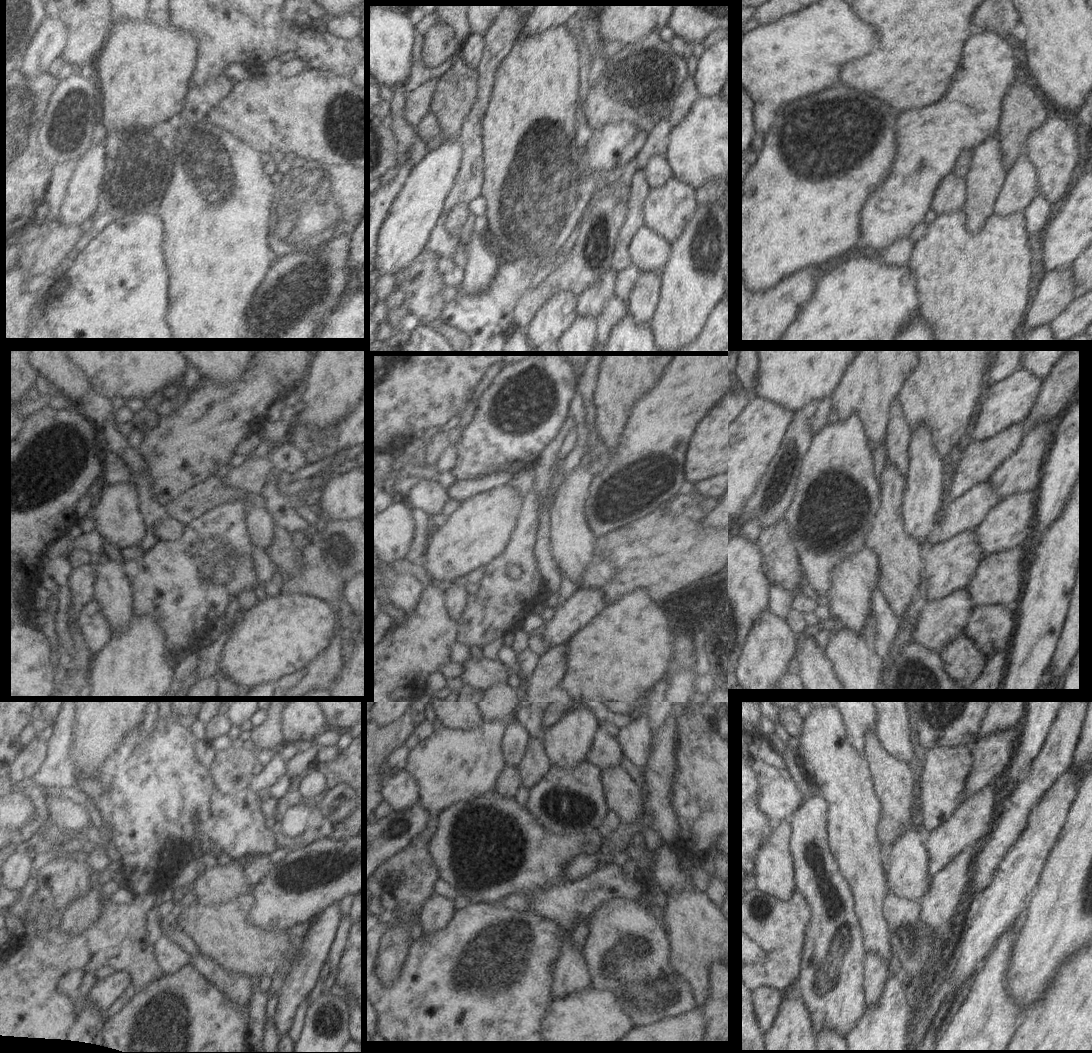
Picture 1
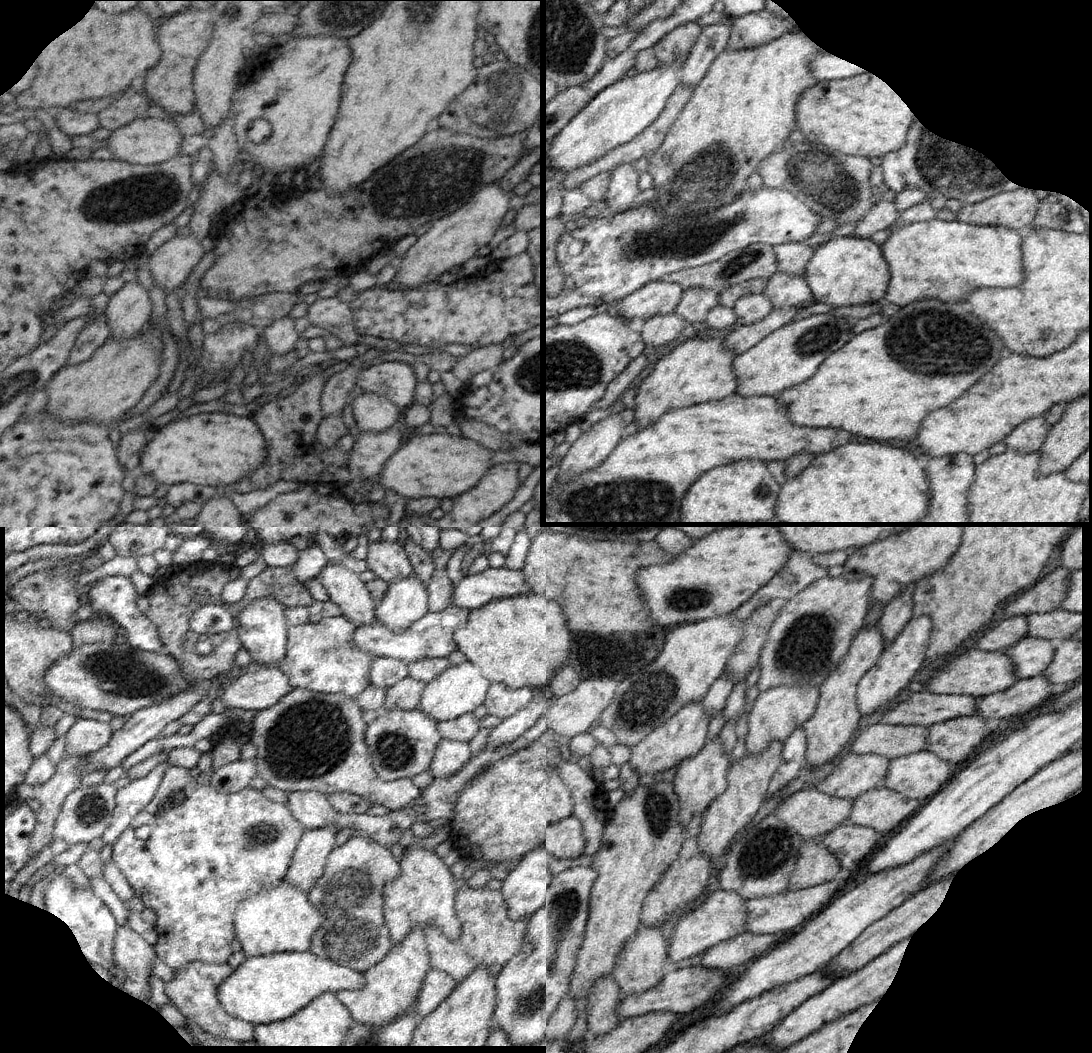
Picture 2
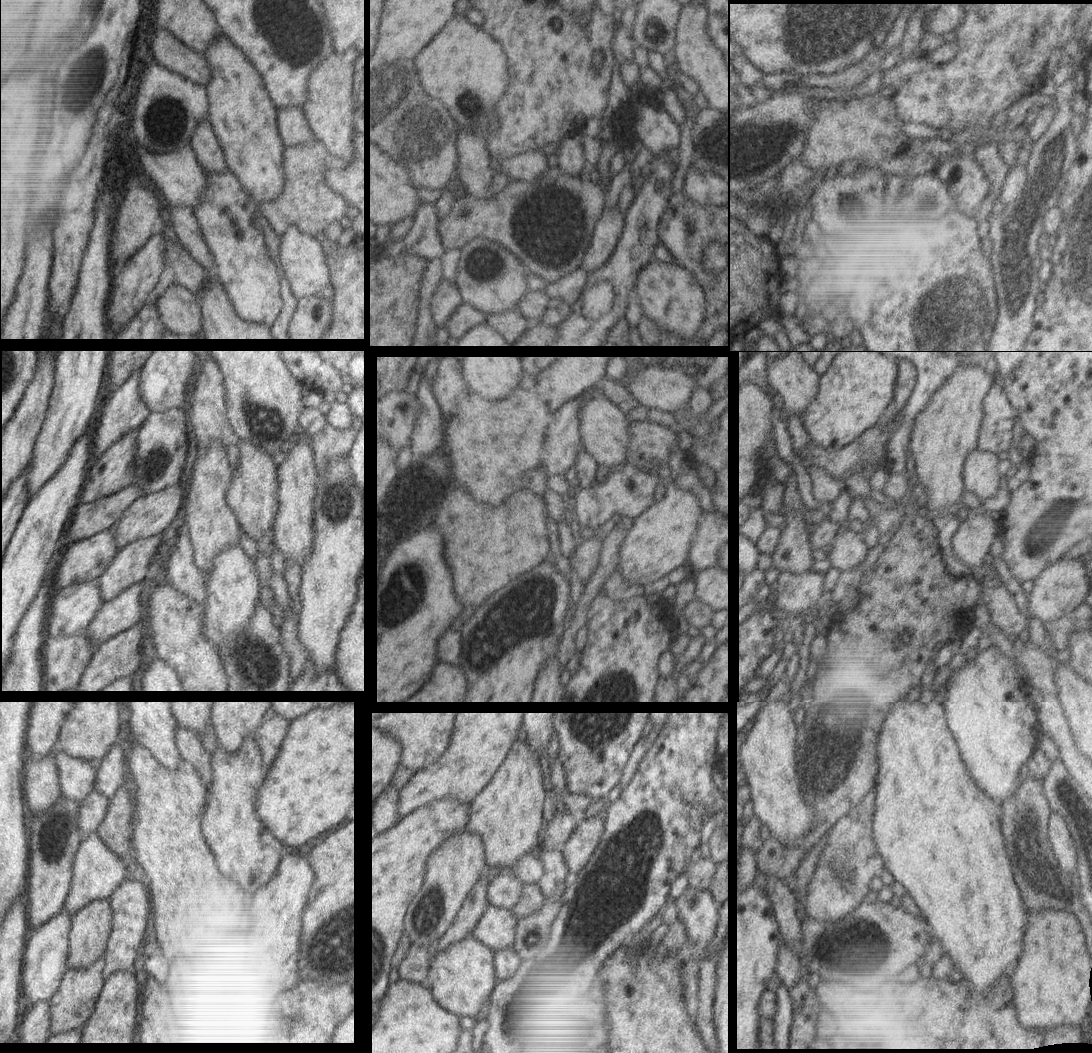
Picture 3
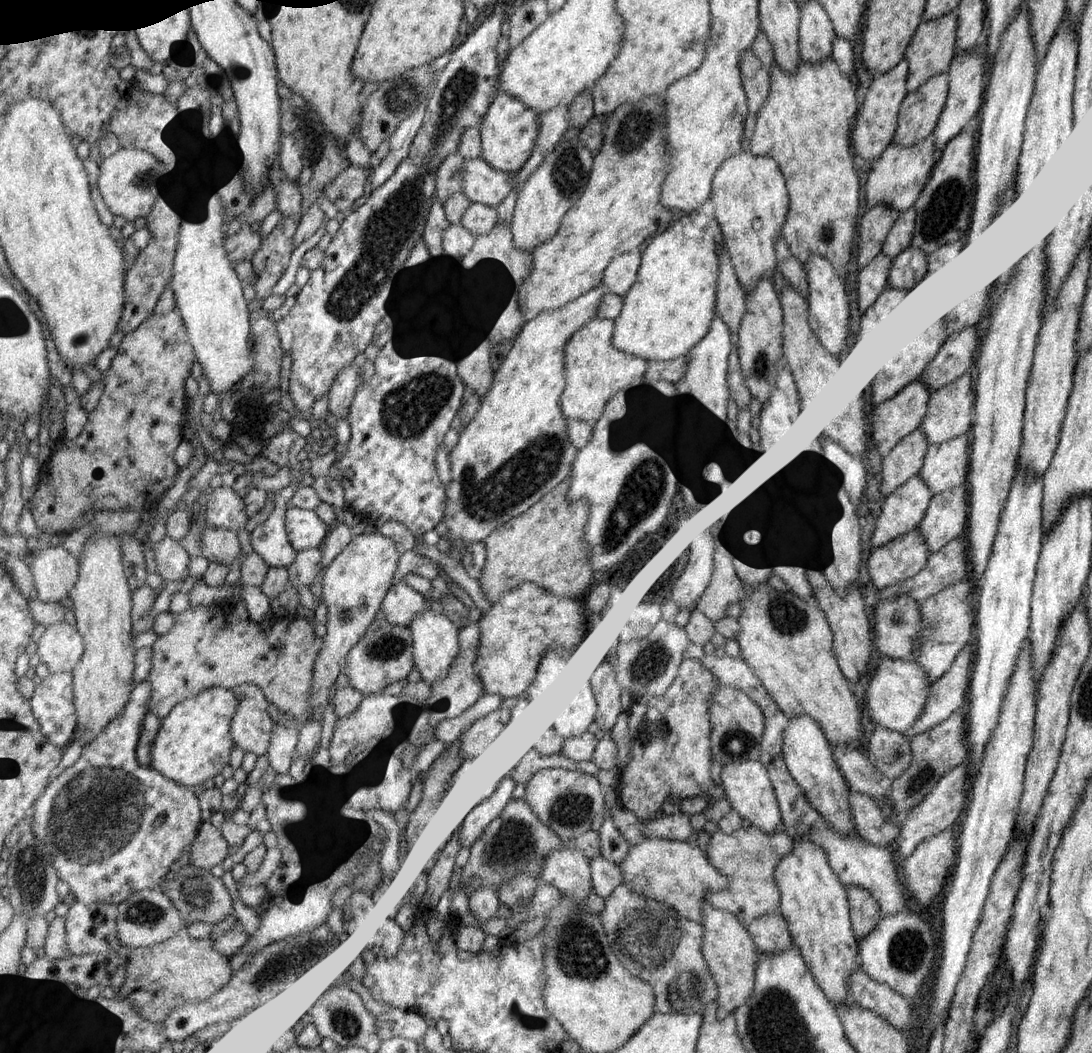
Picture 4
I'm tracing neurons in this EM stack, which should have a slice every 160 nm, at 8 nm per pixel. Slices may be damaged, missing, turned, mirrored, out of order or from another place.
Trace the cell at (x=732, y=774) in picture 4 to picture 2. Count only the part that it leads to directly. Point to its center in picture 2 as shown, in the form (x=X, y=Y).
(x=526, y=889)

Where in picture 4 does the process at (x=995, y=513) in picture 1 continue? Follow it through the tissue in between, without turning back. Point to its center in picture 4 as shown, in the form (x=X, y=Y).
(x=945, y=465)

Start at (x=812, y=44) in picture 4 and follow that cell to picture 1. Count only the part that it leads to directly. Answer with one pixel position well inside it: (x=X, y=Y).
(x=1020, y=186)

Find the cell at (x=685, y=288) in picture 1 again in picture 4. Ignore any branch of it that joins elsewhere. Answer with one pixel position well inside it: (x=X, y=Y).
(x=543, y=198)

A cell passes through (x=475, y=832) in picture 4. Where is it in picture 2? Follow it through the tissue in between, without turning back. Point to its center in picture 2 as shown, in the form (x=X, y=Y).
(x=252, y=691)

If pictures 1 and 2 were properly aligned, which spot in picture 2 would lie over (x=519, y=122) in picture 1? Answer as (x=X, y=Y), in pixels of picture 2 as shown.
(x=718, y=131)

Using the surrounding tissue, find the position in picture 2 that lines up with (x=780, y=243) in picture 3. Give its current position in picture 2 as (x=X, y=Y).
(x=135, y=589)

